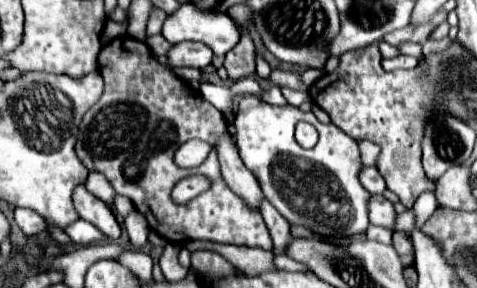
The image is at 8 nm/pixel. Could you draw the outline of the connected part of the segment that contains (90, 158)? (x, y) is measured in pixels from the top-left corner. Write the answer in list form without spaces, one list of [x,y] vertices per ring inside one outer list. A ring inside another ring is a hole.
[[[122,35],[102,47],[98,67],[106,87],[100,101],[84,115],[80,123],[76,143],[80,161],[90,171],[104,173],[116,193],[132,199],[136,209],[146,217],[150,229],[170,243],[202,239],[272,251],[270,233],[262,221],[262,215],[252,213],[220,179],[216,141],[226,135],[228,129],[224,115],[196,89],[192,89],[188,81],[176,77],[174,71],[160,65],[146,43],[132,37]],[[194,137],[206,141],[212,151],[200,167],[180,169],[174,163],[174,153],[182,143]],[[198,173],[212,179],[212,187],[186,205],[172,203],[172,187],[180,179]]]

